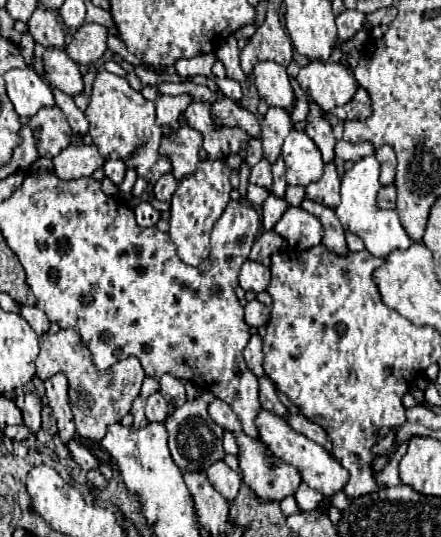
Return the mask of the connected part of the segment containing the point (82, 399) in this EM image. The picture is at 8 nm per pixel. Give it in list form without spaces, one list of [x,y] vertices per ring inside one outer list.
[[[60,329],[56,335],[44,333],[44,337],[40,337],[40,355],[36,359],[36,375],[42,379],[54,373],[64,373],[68,377],[68,385],[70,385],[68,395],[70,395],[76,431],[82,437],[88,437],[92,441],[100,441],[100,437],[104,437],[106,427],[112,421],[122,421],[122,417],[130,411],[132,401],[140,395],[140,387],[146,377],[136,357],[122,359],[114,363],[110,369],[98,371],[92,363],[92,355],[88,347],[82,343],[80,333],[74,329]]]

